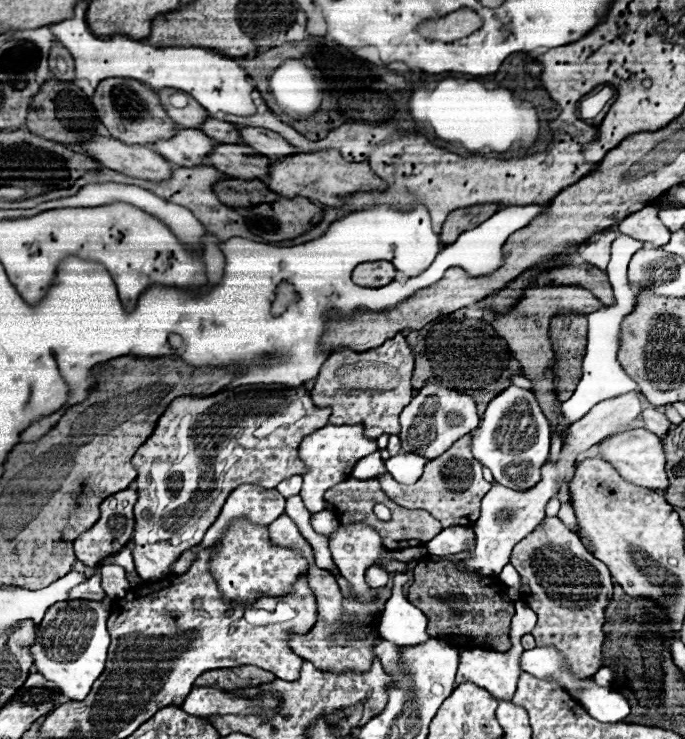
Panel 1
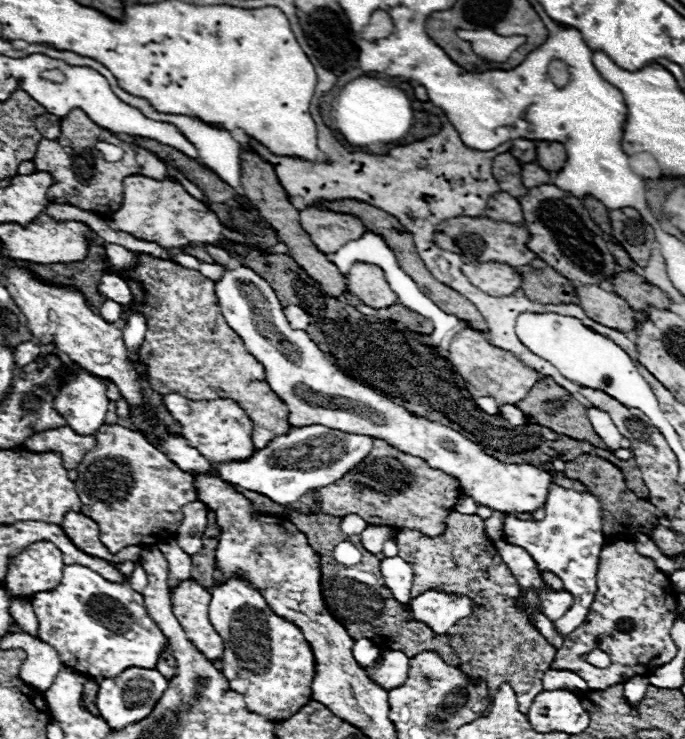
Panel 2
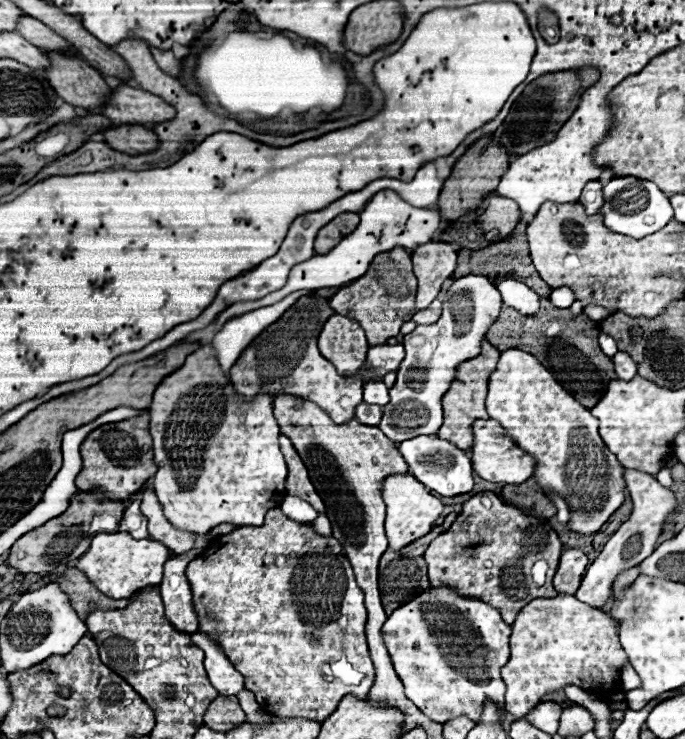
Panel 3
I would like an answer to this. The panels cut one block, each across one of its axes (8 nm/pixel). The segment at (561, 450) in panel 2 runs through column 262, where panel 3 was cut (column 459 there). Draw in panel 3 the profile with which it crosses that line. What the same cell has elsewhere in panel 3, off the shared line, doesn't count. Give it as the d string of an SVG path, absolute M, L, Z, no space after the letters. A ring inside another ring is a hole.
M522 220L516 226L510 240L496 242L496 244L492 244L488 248L482 248L482 250L460 250L458 252L458 268L452 274L452 278L462 278L466 274L486 274L486 278L490 278L492 282L498 282L496 278L514 278L514 280L520 280L520 282L528 284L532 290L546 292L546 296L550 296L552 288L538 276L538 272L532 266L530 252L528 252L528 242L526 242L526 226L528 224ZM522 278L528 278L528 280L522 280Z

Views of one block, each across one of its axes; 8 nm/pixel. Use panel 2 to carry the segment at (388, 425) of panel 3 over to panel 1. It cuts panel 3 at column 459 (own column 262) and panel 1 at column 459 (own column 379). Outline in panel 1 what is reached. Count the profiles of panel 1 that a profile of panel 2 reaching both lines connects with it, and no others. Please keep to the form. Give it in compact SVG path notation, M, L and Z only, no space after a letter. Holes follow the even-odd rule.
M428 382L422 390L418 390L418 394L400 414L402 432L398 436L402 440L402 452L422 454L428 460L434 460L438 458L438 454L444 454L458 438L478 428L478 422L480 418L478 418L476 402L472 400L472 396Z

